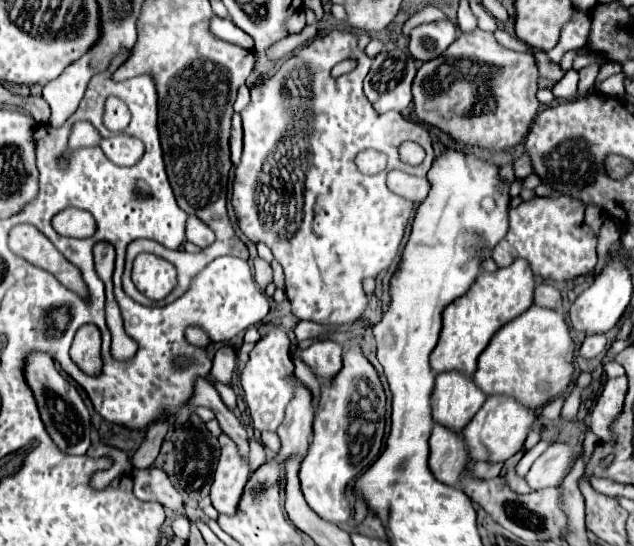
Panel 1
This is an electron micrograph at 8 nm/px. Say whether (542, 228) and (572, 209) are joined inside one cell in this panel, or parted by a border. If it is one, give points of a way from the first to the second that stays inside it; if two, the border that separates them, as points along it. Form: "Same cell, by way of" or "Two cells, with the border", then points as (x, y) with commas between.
Same cell, by way of (551, 210)

